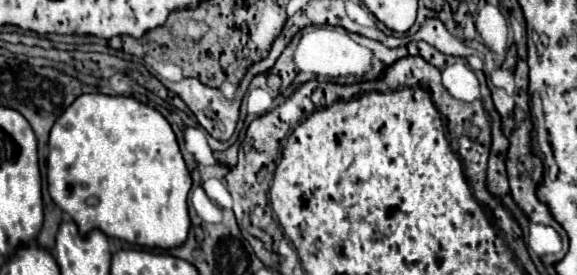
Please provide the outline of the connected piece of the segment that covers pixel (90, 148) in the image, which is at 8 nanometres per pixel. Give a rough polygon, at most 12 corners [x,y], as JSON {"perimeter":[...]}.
{"perimeter":[[78,96],[48,192],[82,234],[184,242],[190,172],[166,118]]}

